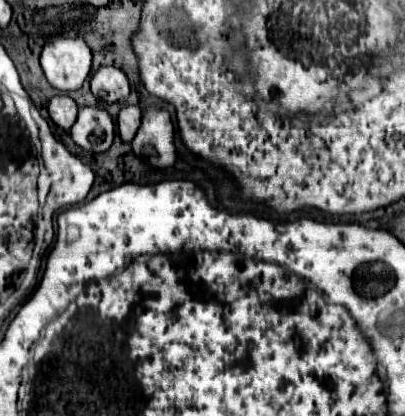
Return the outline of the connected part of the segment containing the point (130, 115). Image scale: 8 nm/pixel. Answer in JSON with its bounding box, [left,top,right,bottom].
[118,105,142,143]

